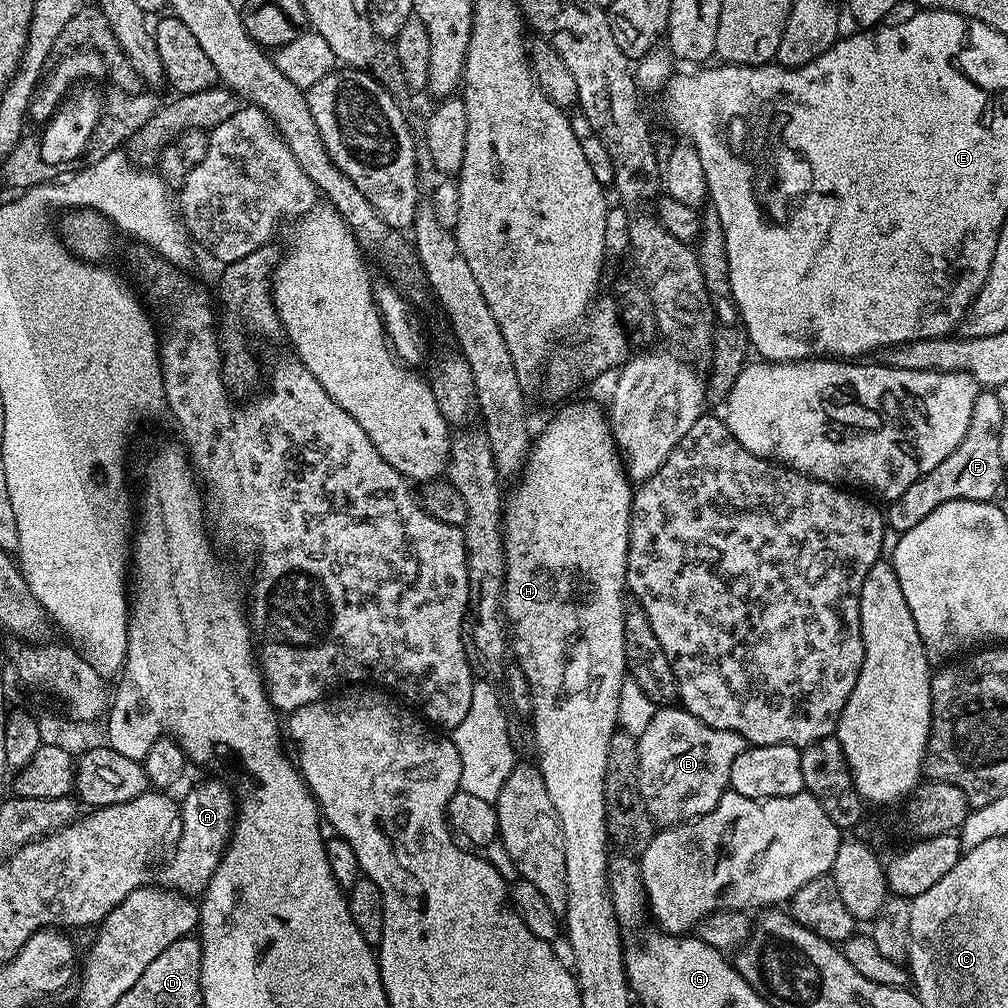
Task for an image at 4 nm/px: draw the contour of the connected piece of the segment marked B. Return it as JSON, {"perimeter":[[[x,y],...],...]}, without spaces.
{"perimeter":[[[682,706],[657,707],[650,726],[638,737],[640,789],[657,826],[687,824],[699,816],[710,814],[729,791],[730,766],[742,754],[746,741],[742,734],[706,726]]]}

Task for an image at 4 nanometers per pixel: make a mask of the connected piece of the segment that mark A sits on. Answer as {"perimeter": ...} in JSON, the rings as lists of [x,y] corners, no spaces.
{"perimeter":[[[212,778],[216,780],[200,780],[196,785],[193,786],[192,789],[189,790],[188,793],[184,796],[184,801],[181,799],[178,804],[178,832],[180,828],[180,837],[176,840],[176,849],[172,852],[172,857],[169,858],[168,861],[164,864],[164,869],[160,872],[160,880],[159,883],[163,885],[165,888],[169,888],[171,892],[180,892],[183,896],[190,896],[193,898],[199,897],[206,890],[206,886],[210,882],[210,878],[214,874],[214,870],[218,862],[224,856],[224,850],[228,847],[228,837],[232,835],[232,826],[234,823],[234,792],[231,787],[228,788],[226,785],[220,781],[220,778]]]}

